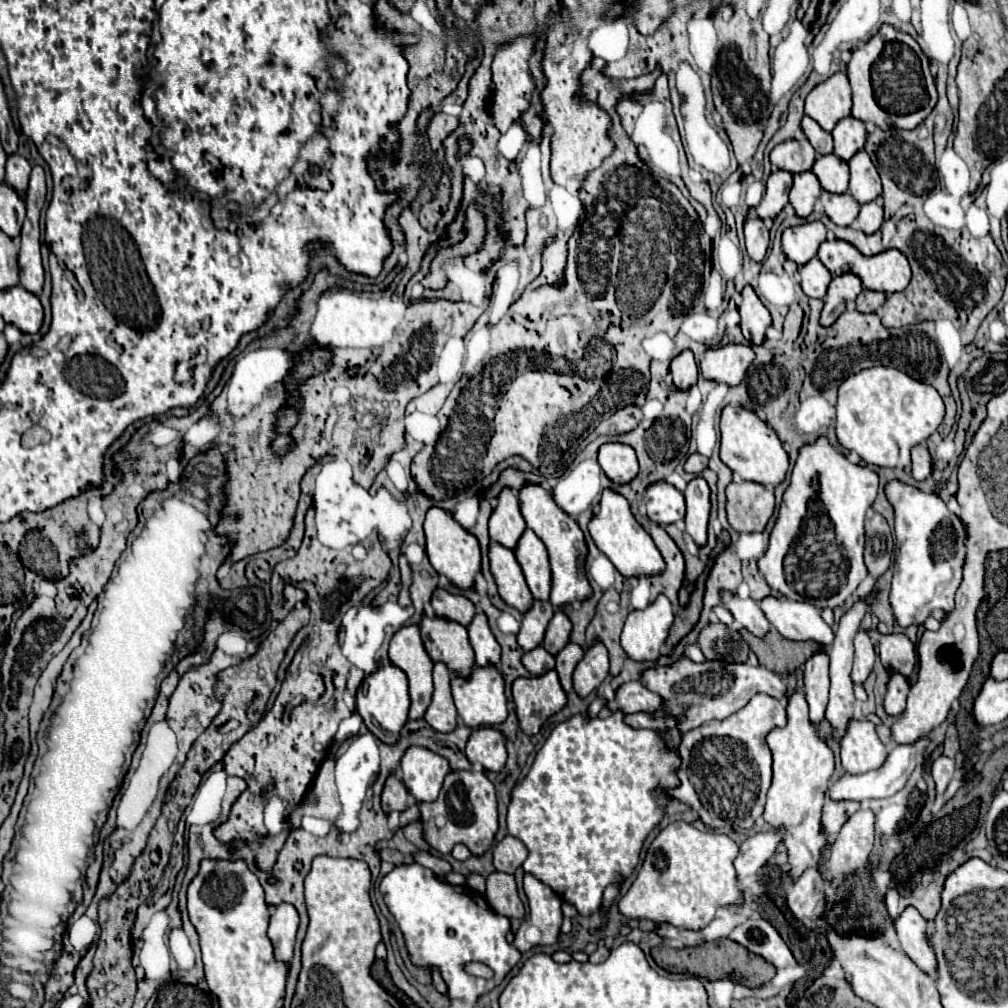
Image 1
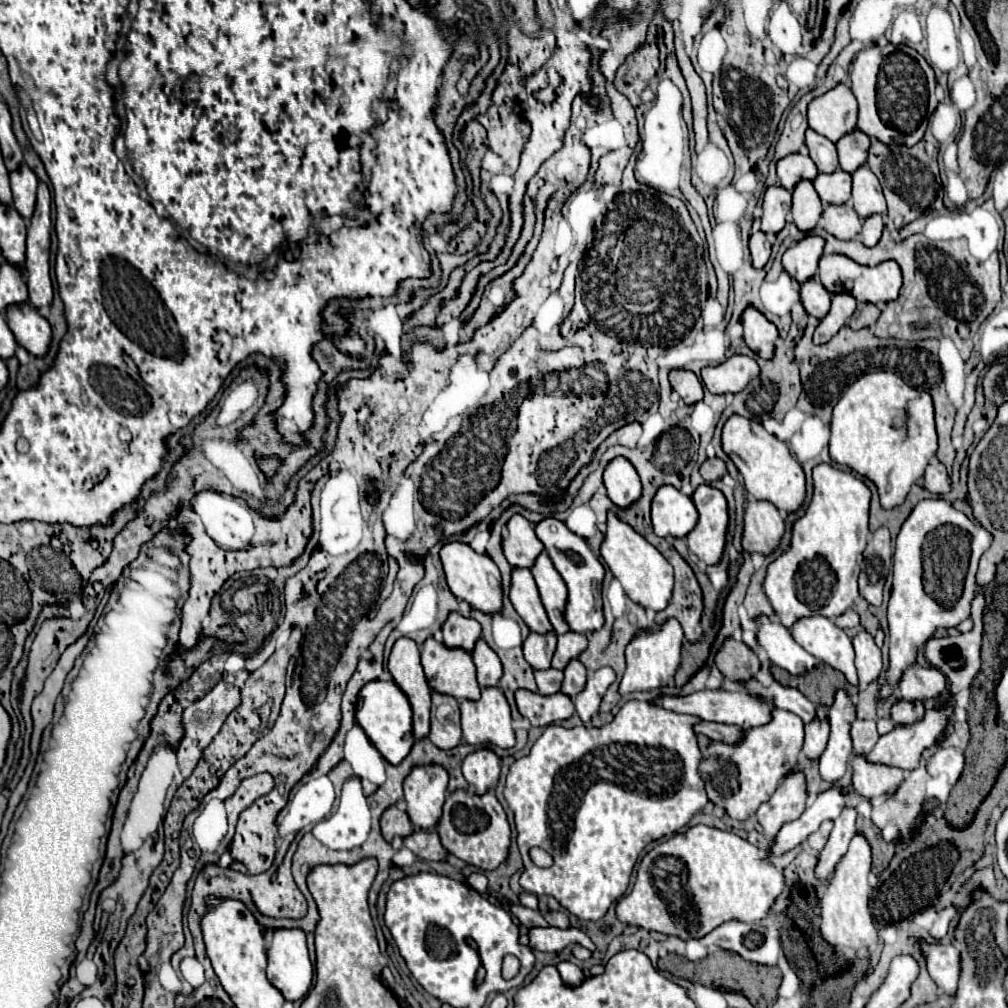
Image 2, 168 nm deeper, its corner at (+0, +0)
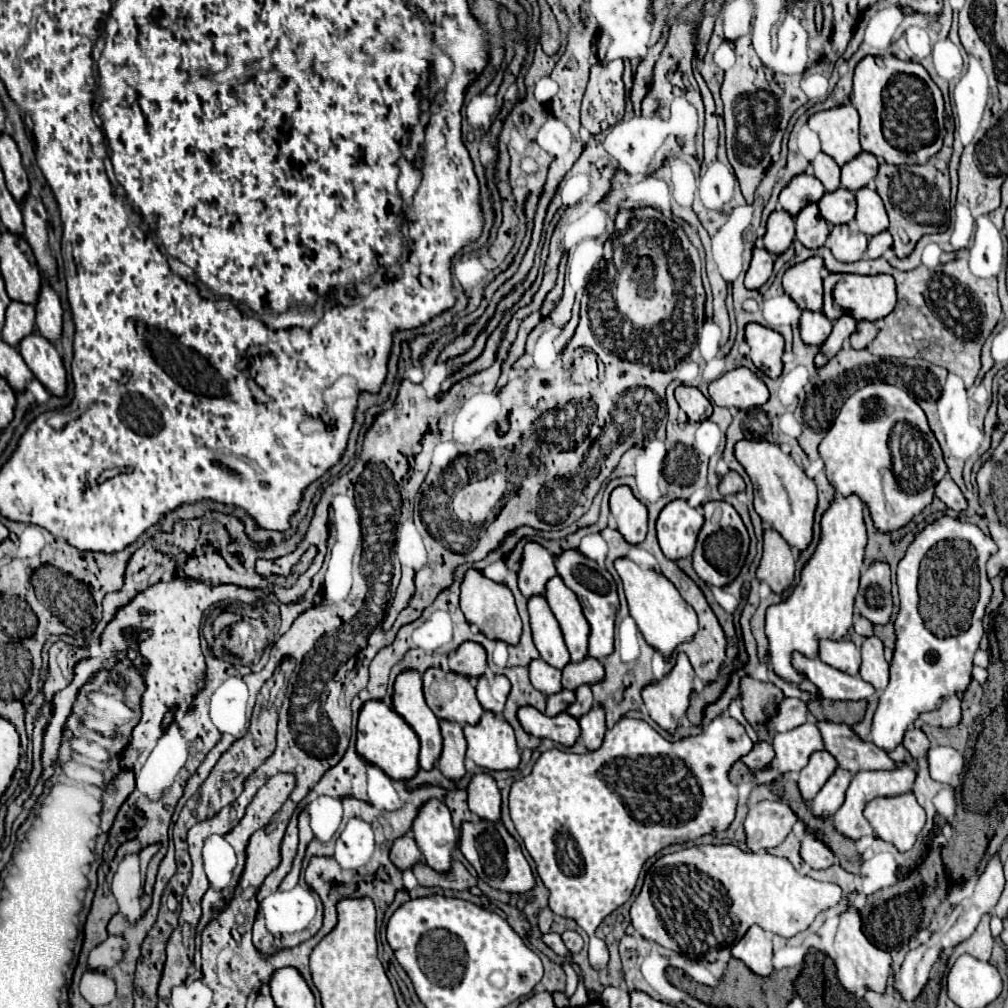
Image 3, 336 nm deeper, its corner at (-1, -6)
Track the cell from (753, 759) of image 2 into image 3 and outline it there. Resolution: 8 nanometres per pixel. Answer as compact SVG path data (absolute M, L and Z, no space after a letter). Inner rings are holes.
M809 719L805 725L797 729L777 733L773 737L773 749L775 759L771 771L787 773L787 771L801 771L817 749L825 749L825 743L815 725L815 719Z

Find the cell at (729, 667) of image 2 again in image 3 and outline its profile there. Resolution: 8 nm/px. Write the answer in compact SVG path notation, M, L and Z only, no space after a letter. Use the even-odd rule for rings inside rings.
M753 677L741 681L741 707L743 715L759 739L771 741L773 733L767 729L771 717L777 715L779 703L785 699L783 691L771 683L761 683Z

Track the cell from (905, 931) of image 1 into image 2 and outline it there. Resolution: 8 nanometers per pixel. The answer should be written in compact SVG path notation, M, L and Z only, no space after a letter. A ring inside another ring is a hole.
M914 939L918 945L918 951L926 959L926 969L934 983L946 993L954 995L956 985L958 985L958 961L960 961L960 951L954 945L940 945L936 943L926 943L924 939Z

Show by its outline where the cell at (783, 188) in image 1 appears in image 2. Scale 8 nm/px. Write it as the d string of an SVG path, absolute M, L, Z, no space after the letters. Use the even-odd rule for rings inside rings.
M772 185L764 193L764 215L762 215L762 231L764 233L778 233L790 211L792 195L788 189L780 185Z

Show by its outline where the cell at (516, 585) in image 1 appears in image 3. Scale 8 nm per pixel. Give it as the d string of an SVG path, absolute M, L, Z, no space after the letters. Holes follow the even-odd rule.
M545 597L529 599L529 617L533 641L541 653L541 659L555 669L563 669L571 661L571 657L565 647L559 623L553 617L553 611L549 609Z

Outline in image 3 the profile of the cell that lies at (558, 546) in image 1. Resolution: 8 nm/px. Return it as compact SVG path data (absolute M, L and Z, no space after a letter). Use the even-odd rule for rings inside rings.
M563 551L559 557L555 557L557 571L565 585L577 595L583 615L591 625L591 635L589 635L589 655L597 659L605 659L613 653L613 635L615 635L615 617L619 609L619 597L617 597L617 585L615 579L607 569L597 565L595 561L587 559L579 551Z

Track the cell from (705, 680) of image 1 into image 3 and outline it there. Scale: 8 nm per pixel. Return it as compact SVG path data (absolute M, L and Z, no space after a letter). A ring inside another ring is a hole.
M817 721L817 727L823 735L825 749L835 757L841 769L851 771L851 780L859 771L879 771L897 767L897 763L883 749L877 749L869 741L861 741L847 725Z

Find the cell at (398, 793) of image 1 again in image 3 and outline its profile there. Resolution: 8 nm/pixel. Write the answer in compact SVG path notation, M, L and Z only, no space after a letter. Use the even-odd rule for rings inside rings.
M411 835L399 837L393 847L391 847L391 861L397 865L397 869L407 871L413 869L413 865L417 865L421 861L421 851L415 843L415 839Z

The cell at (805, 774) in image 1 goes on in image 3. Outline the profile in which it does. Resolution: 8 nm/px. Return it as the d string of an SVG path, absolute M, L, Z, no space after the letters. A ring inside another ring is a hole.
M761 801L751 807L745 819L745 835L749 851L773 849L785 841L793 823L795 813L783 801Z

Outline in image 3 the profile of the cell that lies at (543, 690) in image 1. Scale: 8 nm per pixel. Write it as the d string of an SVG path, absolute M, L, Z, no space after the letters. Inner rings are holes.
M521 707L517 717L529 735L535 735L539 739L547 737L565 747L573 747L581 735L579 723L567 713L559 713L557 717L547 717L533 707Z

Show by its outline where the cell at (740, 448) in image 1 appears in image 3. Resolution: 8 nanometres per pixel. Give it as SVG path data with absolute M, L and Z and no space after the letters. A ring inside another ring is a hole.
M743 439L735 447L735 455L753 481L755 511L759 517L771 529L775 529L797 553L805 551L813 539L813 521L817 509L817 487L813 479L809 479L805 471L793 461L793 457L779 449L779 445L767 441Z

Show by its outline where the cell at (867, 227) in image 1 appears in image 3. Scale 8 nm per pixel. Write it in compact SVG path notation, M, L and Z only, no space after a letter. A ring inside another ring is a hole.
M883 231L883 233L879 233L879 235L875 235L875 237L871 237L869 239L869 247L867 247L867 257L869 259L877 259L877 257L881 257L887 249L891 249L891 245L893 245L893 239L891 239L891 235L889 235L889 231Z

